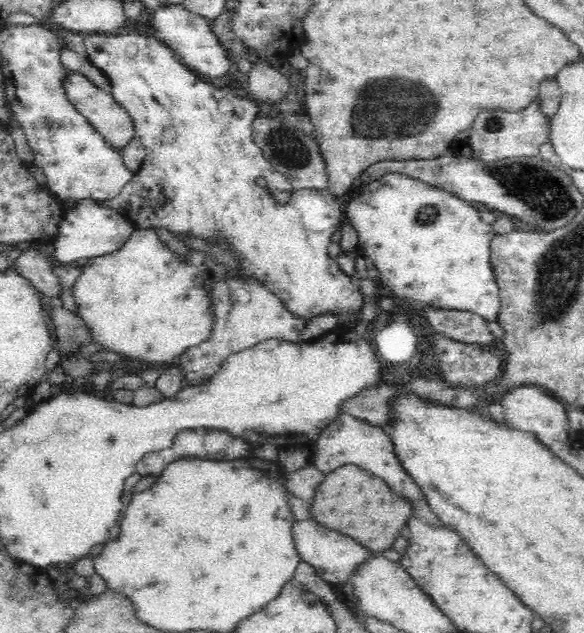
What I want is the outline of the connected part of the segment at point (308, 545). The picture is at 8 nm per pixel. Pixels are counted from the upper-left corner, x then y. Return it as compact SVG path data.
M305 519L305 521L295 523L293 540L295 540L295 547L302 561L312 565L317 575L329 583L345 583L358 569L359 565L373 555L369 549L361 547L355 539L341 535L337 531L329 531L313 519Z

